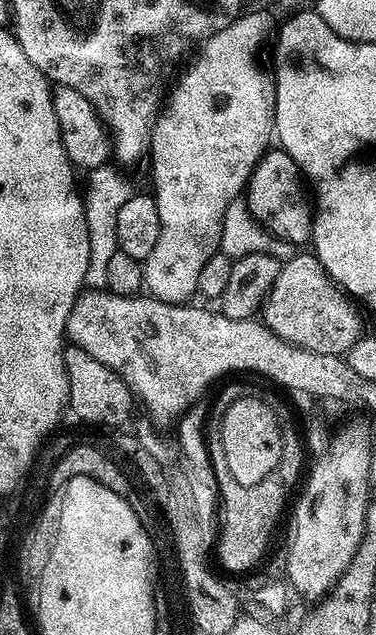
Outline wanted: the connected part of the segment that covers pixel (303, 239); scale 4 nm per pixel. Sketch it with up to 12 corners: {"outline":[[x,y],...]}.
{"outline":[[269,148],[246,184],[248,209],[293,247],[312,239],[298,163]]}

